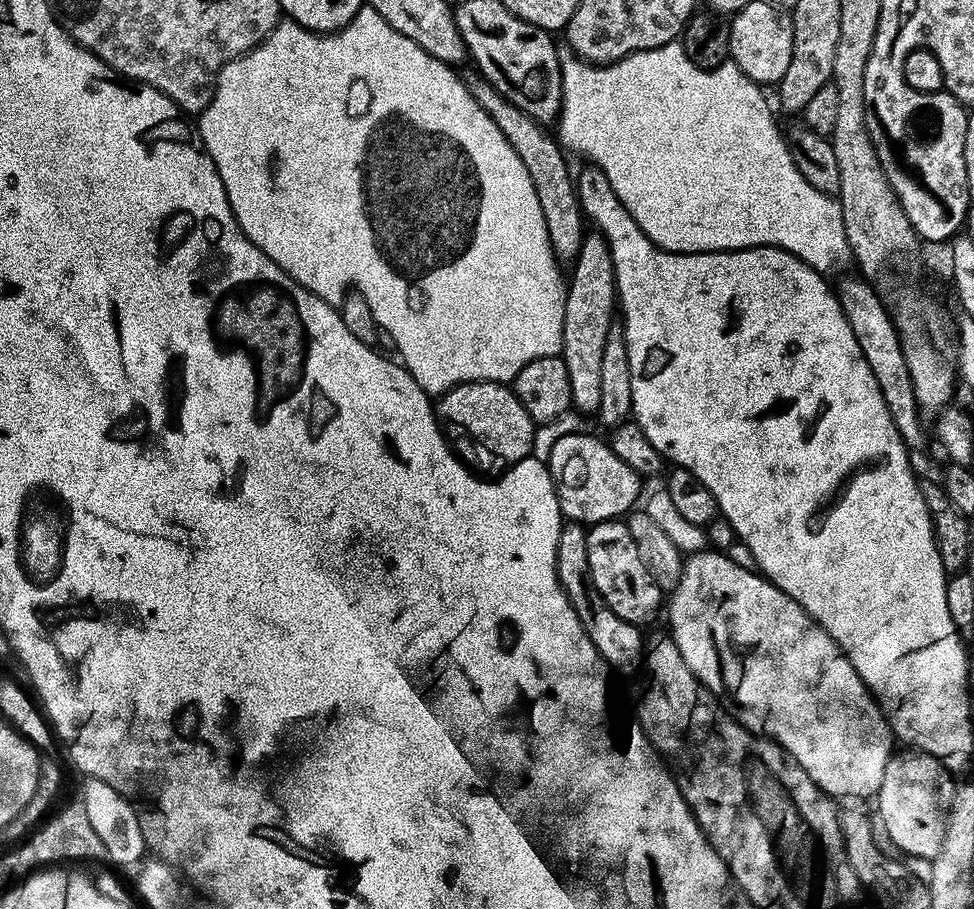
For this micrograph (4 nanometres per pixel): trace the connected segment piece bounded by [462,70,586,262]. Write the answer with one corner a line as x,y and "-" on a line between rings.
469,70
468,73
463,73
462,79
474,102
478,102
478,106
492,119
494,126
502,130
506,142
514,146
514,154
522,158
522,166
526,166
530,174
530,182
534,182
534,194
538,194
538,206
542,206
542,218
546,222
552,253
556,255
557,261
575,261
586,235
586,227
584,228
586,217
580,211
580,200
576,197
574,176
573,173
568,173
568,164
564,161
565,153
557,137
553,133
551,136
545,125
532,120
530,114
518,110
514,102
498,94
496,87
479,72

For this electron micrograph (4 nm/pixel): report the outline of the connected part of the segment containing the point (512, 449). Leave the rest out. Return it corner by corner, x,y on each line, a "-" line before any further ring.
471,380
456,384
439,397
438,419
456,455
473,469
493,468
493,473
500,474
533,455
538,425
507,383

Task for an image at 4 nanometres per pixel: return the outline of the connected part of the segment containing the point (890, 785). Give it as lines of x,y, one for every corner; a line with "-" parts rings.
915,750
900,751
889,760
874,803
880,811
880,824
884,827
889,842
894,847
901,848
904,856
931,860
938,854
938,850
942,850
942,840
946,838
954,783
948,777
951,776
949,769
933,756

